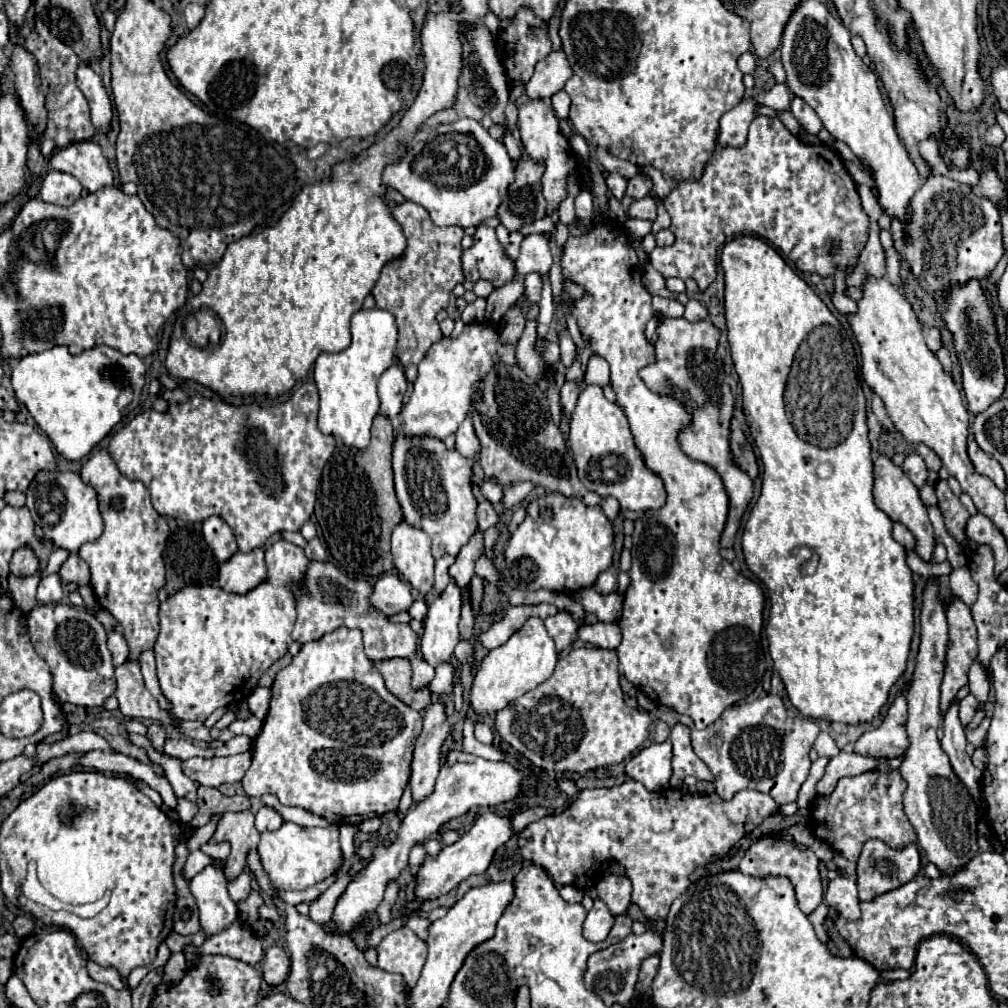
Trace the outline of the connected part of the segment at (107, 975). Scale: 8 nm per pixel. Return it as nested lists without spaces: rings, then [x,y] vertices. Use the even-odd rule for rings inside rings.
[[[88,959],[88,963],[86,963],[86,967],[88,967],[88,973],[90,973],[92,979],[96,979],[96,981],[100,981],[100,983],[108,983],[108,985],[112,985],[114,989],[124,989],[124,983],[122,983],[122,979],[120,979],[120,975],[118,975],[116,969],[100,967],[98,963],[94,963],[94,961],[90,961],[90,959]]]

